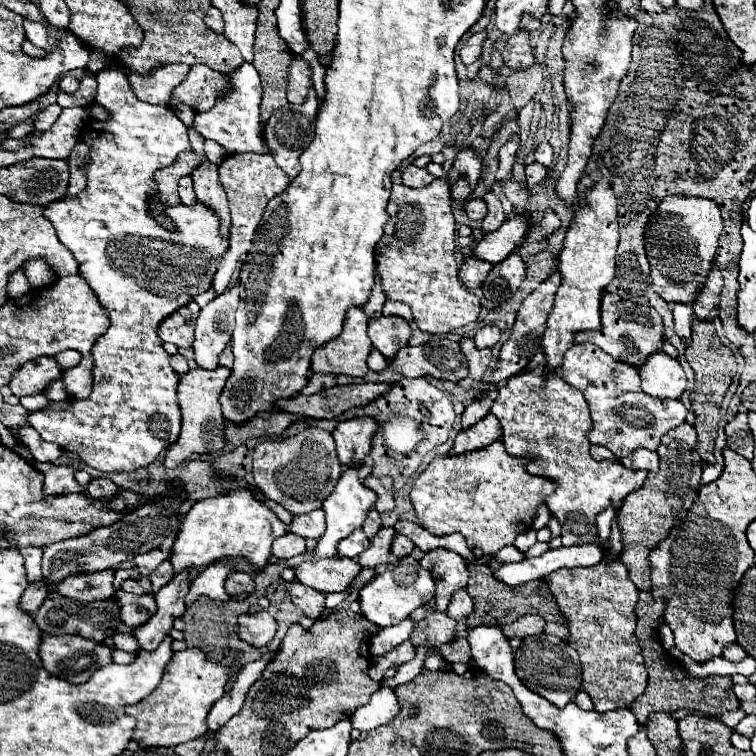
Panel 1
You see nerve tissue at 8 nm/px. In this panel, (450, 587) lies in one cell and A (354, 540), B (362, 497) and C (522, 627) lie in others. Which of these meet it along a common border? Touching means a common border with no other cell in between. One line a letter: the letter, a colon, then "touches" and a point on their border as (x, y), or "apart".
A: apart
B: apart
C: apart

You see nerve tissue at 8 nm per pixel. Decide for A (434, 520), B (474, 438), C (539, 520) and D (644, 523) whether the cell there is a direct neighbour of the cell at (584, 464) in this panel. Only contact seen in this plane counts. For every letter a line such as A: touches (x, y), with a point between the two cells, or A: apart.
A: touches (544, 476)
B: touches (499, 423)
C: touches (548, 508)
D: touches (634, 490)

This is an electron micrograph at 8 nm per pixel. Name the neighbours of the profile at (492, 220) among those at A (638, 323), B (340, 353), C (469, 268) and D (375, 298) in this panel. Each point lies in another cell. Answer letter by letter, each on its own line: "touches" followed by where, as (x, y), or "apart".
A: apart
B: apart
C: apart
D: apart

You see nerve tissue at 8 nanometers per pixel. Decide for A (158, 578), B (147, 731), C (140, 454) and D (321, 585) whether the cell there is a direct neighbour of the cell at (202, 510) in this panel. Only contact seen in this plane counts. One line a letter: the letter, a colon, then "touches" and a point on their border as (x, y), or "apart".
A: touches (171, 565)
B: apart
C: apart
D: apart

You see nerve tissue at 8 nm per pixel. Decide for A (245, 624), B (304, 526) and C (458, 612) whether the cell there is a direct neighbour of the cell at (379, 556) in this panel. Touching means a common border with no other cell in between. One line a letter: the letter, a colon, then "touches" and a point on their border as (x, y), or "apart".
A: apart
B: apart
C: apart

